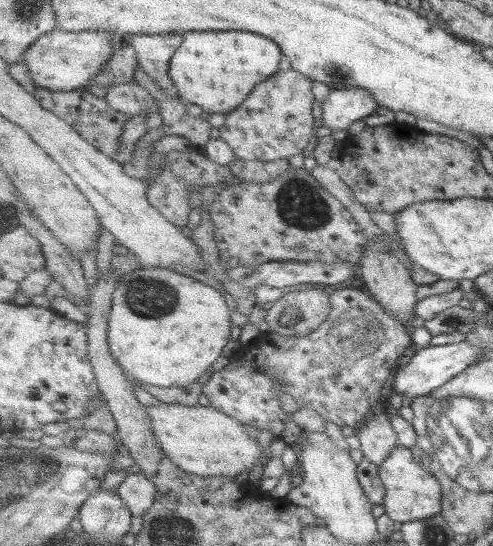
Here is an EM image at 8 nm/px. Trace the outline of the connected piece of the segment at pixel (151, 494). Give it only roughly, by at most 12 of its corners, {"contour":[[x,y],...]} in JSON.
{"contour":[[143,472],[132,473],[118,488],[136,516],[145,517],[159,488]]}

